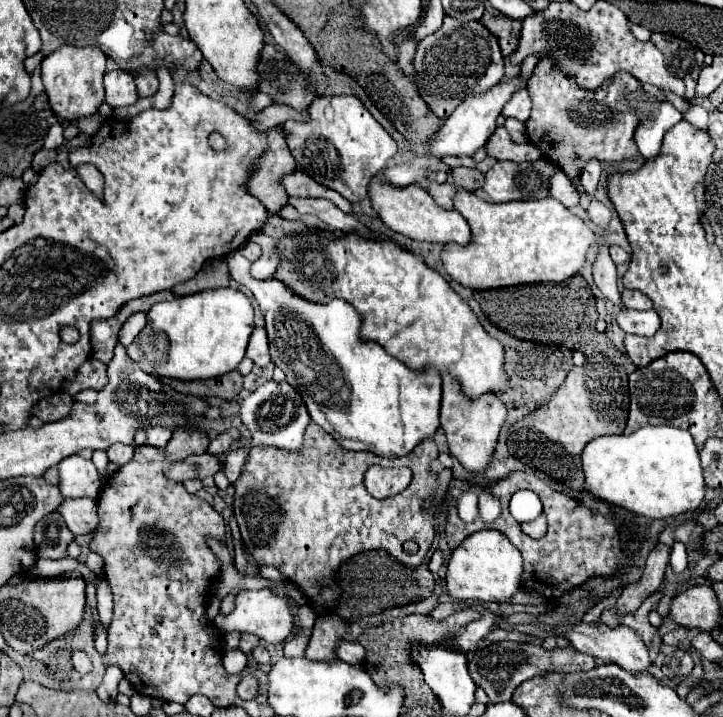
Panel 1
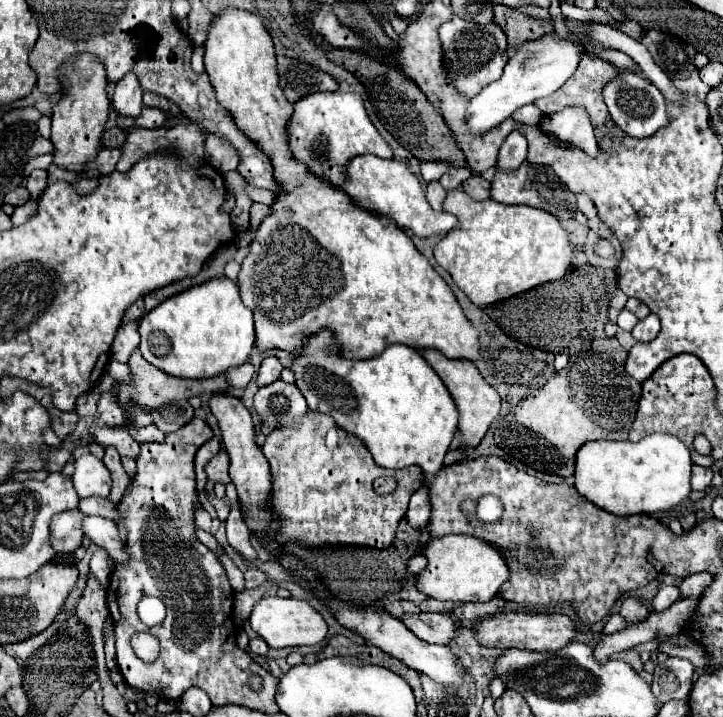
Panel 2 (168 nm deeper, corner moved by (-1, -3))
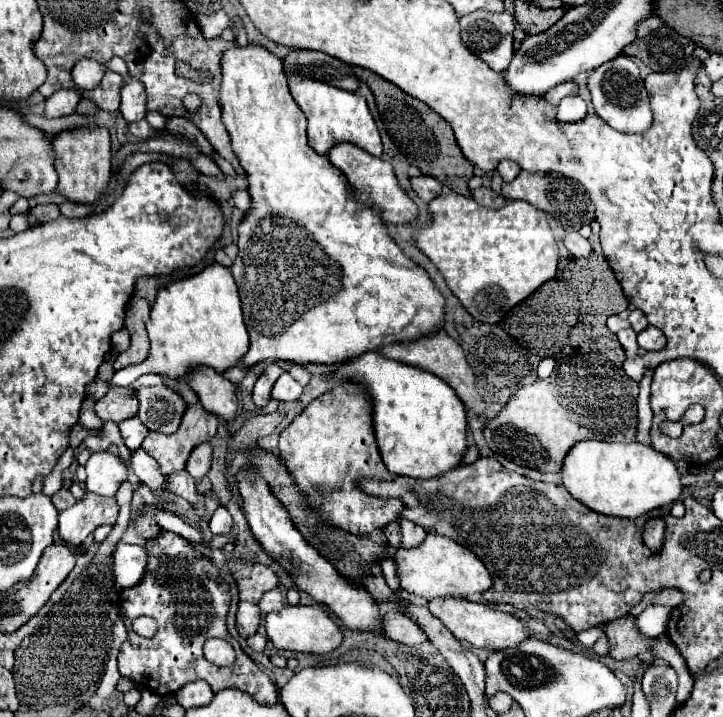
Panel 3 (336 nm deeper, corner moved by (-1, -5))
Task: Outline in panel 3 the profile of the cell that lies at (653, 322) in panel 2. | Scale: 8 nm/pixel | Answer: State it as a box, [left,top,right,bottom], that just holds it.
[637,326,667,350]

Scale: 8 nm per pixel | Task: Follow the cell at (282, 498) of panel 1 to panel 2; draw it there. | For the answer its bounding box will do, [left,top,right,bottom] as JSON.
[261,412,423,548]

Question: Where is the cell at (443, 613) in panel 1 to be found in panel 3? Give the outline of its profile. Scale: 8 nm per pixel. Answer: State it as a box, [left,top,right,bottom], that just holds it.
[381,610,427,646]

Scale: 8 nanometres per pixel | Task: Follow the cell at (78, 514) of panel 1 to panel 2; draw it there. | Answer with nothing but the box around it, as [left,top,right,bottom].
[81,516,127,562]

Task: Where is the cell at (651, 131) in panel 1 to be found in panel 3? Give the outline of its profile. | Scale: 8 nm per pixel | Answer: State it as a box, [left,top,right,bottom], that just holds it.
[587,54,653,132]

